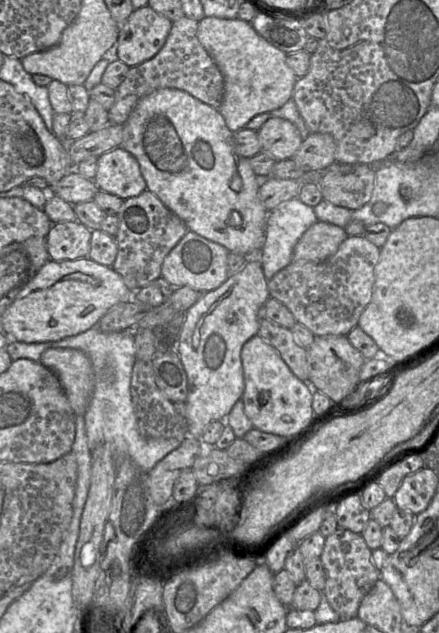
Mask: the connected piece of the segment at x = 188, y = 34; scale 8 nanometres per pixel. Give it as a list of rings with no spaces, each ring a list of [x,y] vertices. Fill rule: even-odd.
[[[186,16],[172,21],[171,30],[160,51],[151,59],[129,68],[115,91],[115,101],[108,111],[111,124],[123,125],[144,96],[162,88],[185,91],[217,109],[224,96],[224,78],[219,68],[197,38],[198,22]]]

